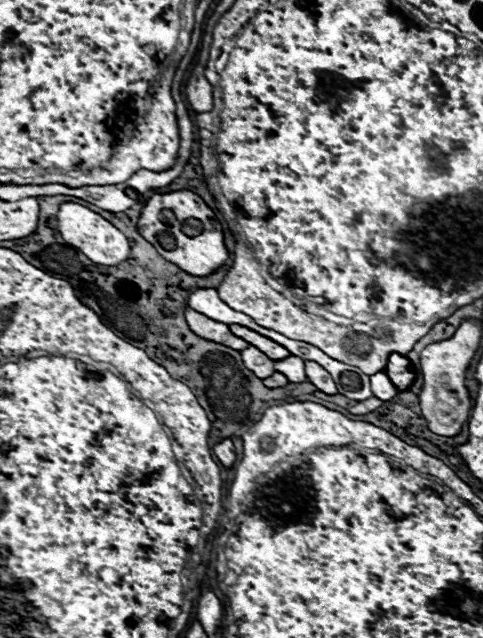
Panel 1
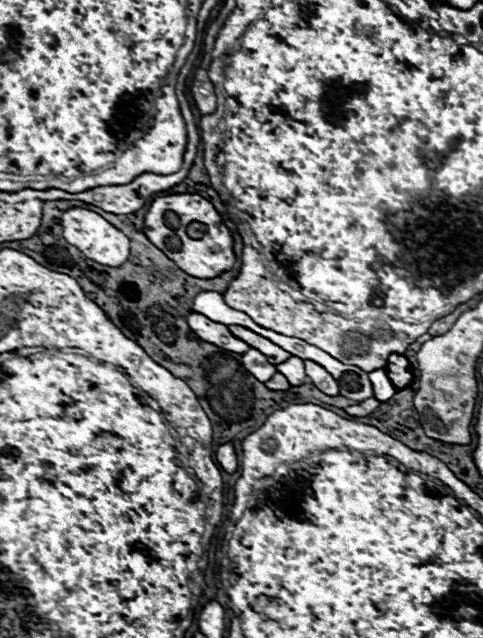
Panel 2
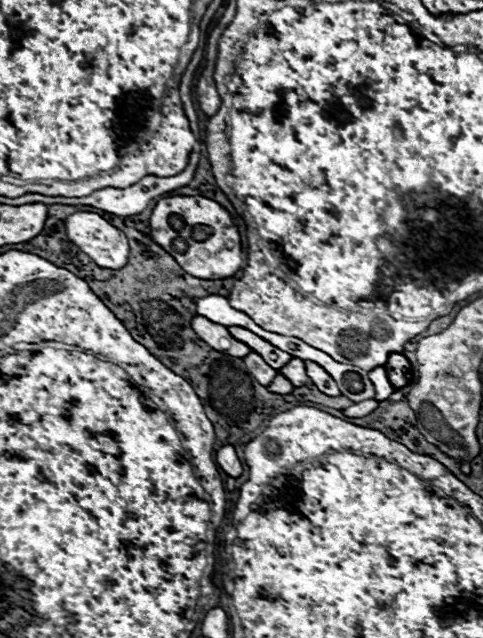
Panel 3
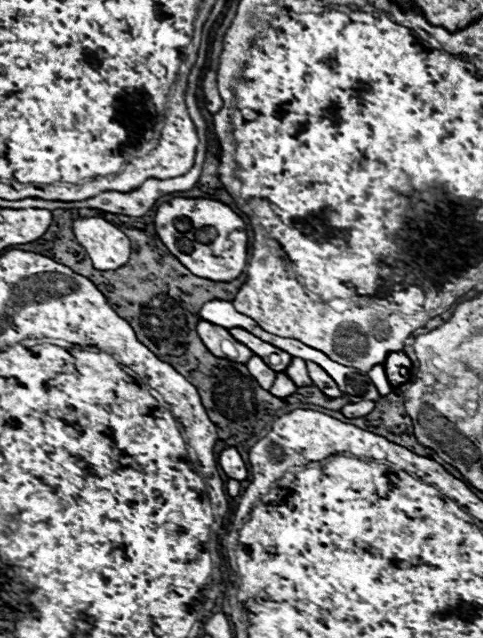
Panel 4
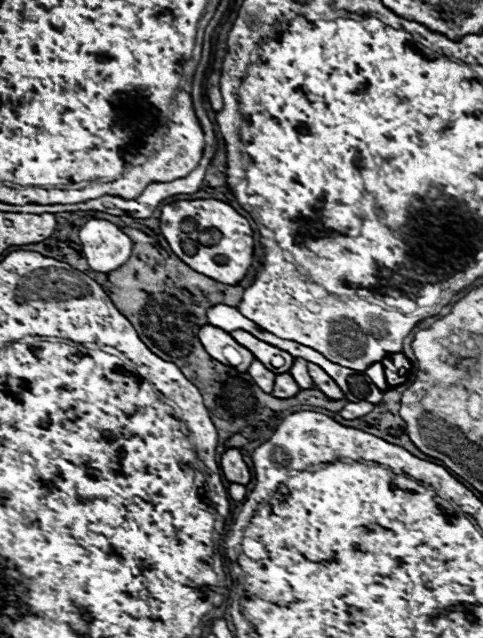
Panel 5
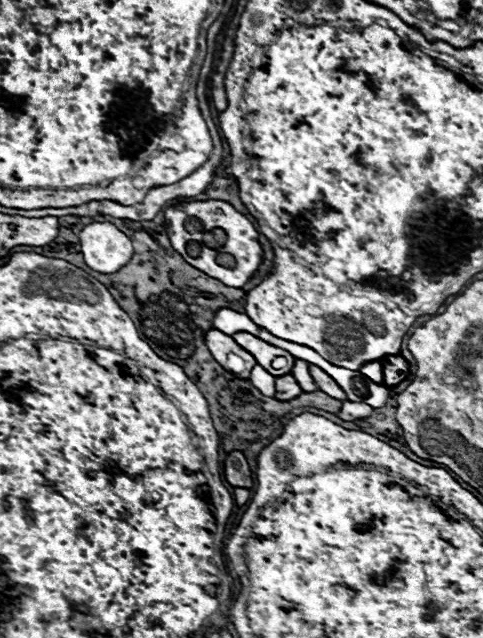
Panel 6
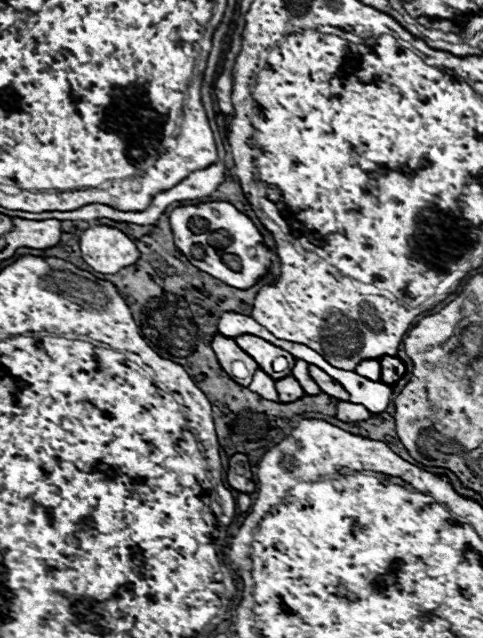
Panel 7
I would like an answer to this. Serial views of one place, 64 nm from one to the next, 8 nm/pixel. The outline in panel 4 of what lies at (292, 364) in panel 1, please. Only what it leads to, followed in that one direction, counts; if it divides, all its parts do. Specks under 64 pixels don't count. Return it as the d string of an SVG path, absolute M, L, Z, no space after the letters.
M292 358L290 366L284 370L284 374L296 384L296 386L312 386L312 380L306 370L306 362L302 358Z

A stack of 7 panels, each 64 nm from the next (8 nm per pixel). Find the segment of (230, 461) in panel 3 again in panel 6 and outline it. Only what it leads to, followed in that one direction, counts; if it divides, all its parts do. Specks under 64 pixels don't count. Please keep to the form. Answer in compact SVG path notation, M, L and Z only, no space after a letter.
M232 450L226 460L224 460L224 478L232 484L232 486L240 486L240 488L252 488L254 480L252 480L252 472L250 466L244 458L242 452Z

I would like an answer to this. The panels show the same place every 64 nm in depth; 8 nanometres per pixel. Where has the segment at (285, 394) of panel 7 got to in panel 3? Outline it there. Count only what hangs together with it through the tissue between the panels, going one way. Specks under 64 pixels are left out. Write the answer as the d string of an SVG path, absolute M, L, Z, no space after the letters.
M276 374L274 382L270 382L270 384L268 384L268 390L272 390L272 392L278 392L278 394L288 394L288 392L292 392L292 390L294 390L294 386L290 384L290 380L288 380L286 376L282 376L282 374Z

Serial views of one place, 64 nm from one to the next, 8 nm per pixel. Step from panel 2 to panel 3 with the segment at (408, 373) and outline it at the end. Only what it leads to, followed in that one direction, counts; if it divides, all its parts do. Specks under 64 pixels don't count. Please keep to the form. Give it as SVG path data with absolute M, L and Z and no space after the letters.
M390 354L388 362L386 362L386 370L388 370L388 378L390 378L392 386L402 388L410 382L408 378L410 378L412 366L404 354Z

